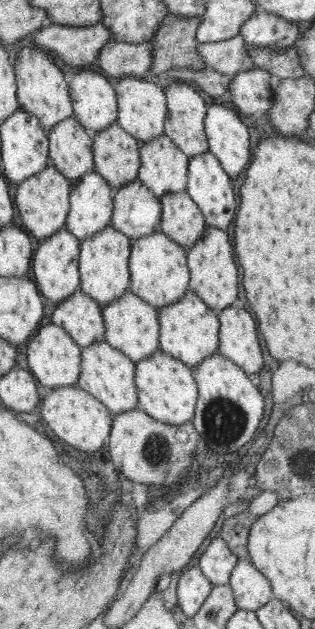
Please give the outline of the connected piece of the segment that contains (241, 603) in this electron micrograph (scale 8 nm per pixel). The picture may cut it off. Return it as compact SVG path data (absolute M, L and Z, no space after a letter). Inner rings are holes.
M248 559L238 561L229 585L237 607L242 610L255 612L273 598L270 581Z

